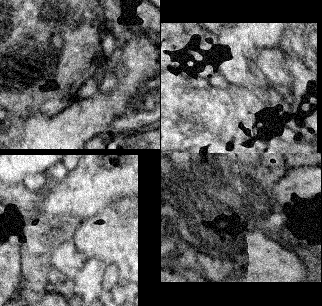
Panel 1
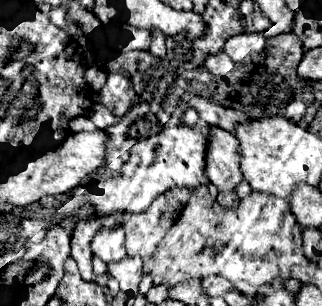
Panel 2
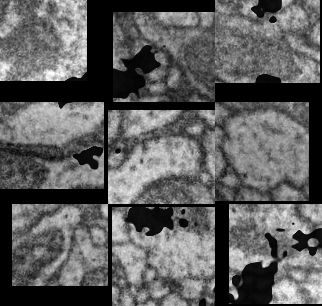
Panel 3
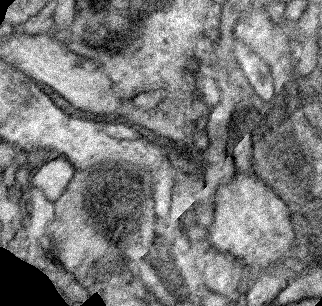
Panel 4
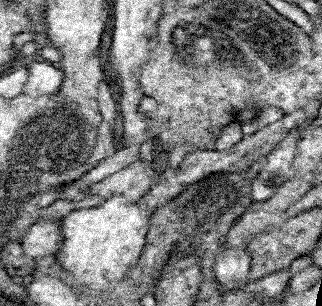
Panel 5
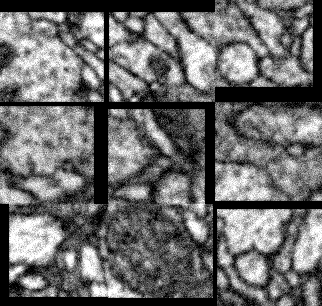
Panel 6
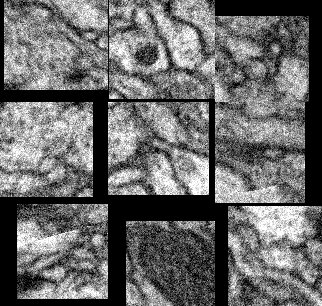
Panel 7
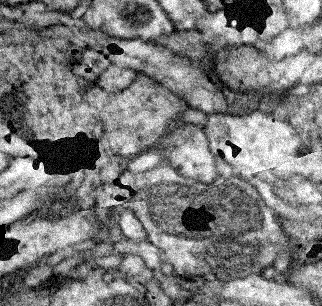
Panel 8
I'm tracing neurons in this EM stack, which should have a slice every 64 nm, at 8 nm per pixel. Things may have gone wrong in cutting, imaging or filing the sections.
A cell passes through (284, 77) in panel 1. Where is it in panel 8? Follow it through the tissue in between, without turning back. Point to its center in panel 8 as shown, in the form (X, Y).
(300, 191)

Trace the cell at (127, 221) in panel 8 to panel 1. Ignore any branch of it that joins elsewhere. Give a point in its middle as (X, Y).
(65, 258)

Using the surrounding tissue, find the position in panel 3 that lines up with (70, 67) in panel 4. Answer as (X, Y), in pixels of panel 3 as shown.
(31, 118)

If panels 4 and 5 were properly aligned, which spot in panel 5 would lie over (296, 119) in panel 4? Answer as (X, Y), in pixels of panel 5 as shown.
(219, 228)

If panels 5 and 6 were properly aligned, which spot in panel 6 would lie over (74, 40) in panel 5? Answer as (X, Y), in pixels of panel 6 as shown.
(52, 240)

